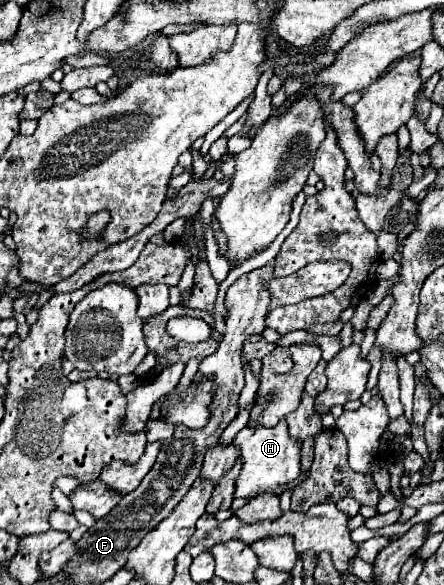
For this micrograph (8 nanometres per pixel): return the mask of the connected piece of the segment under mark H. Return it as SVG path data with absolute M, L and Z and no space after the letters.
M280 420L276 426L244 426L236 438L234 444L240 446L240 456L244 460L240 478L236 482L236 498L238 496L256 496L274 492L278 486L284 486L300 476L300 442L290 438L286 420Z

